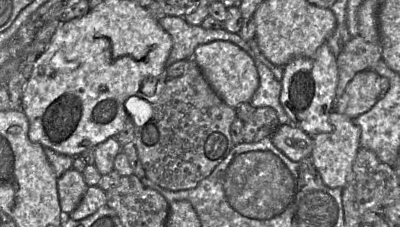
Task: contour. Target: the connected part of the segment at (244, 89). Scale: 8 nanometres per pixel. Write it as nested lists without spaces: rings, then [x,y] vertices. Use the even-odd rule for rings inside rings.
[[[223,40],[201,44],[194,50],[194,60],[212,89],[228,106],[235,108],[251,101],[259,86],[259,75],[253,58],[239,46]]]

